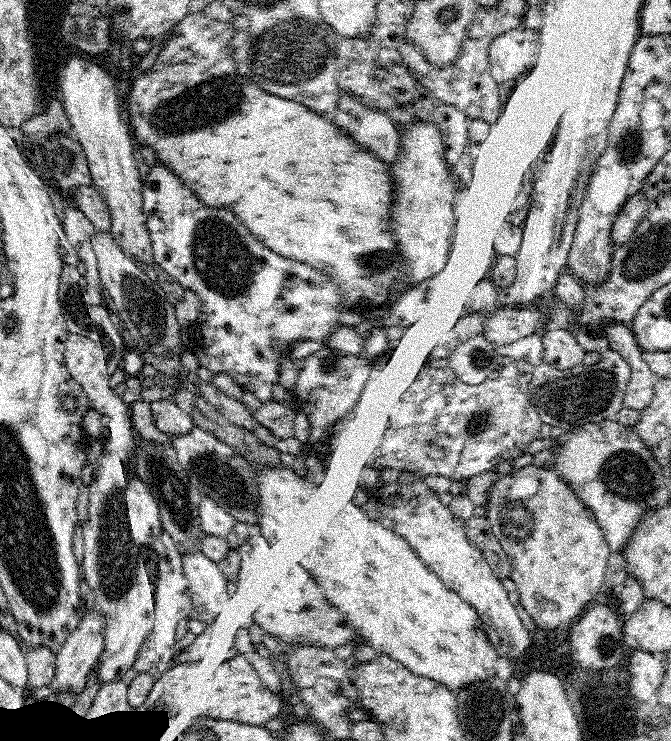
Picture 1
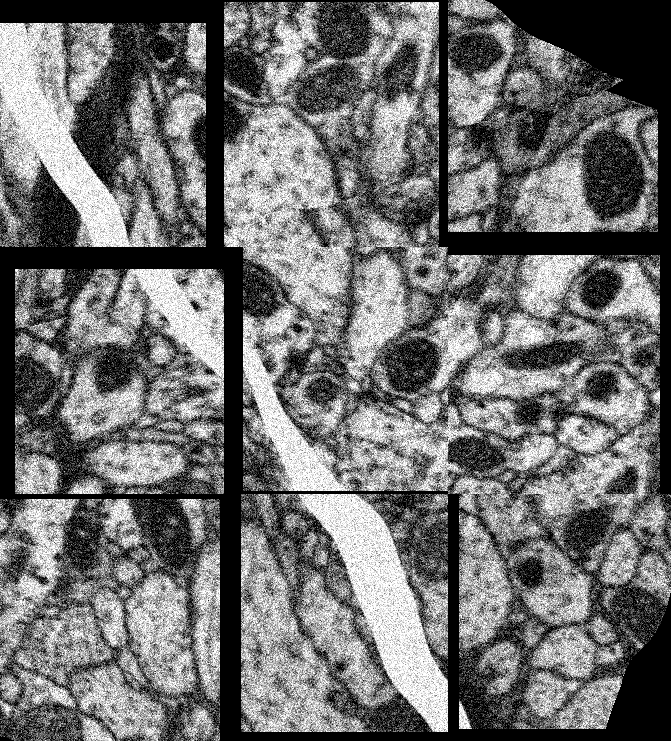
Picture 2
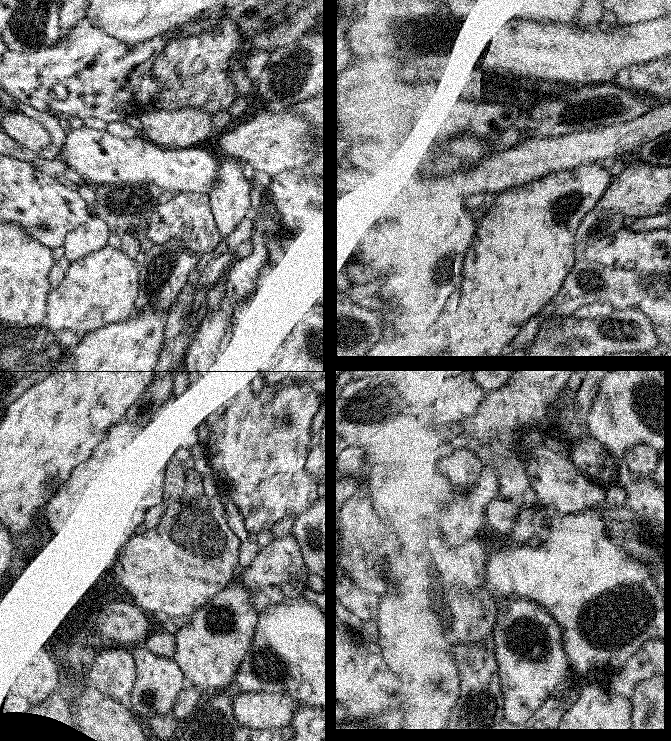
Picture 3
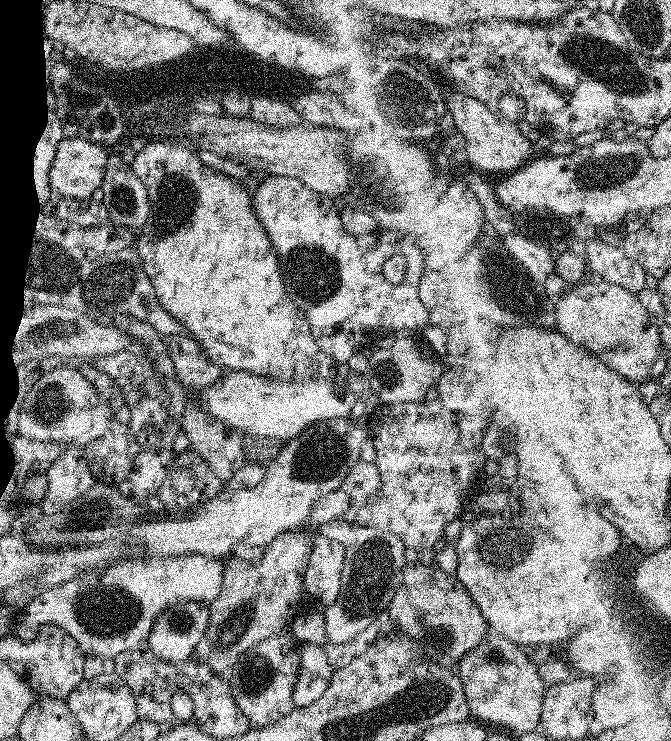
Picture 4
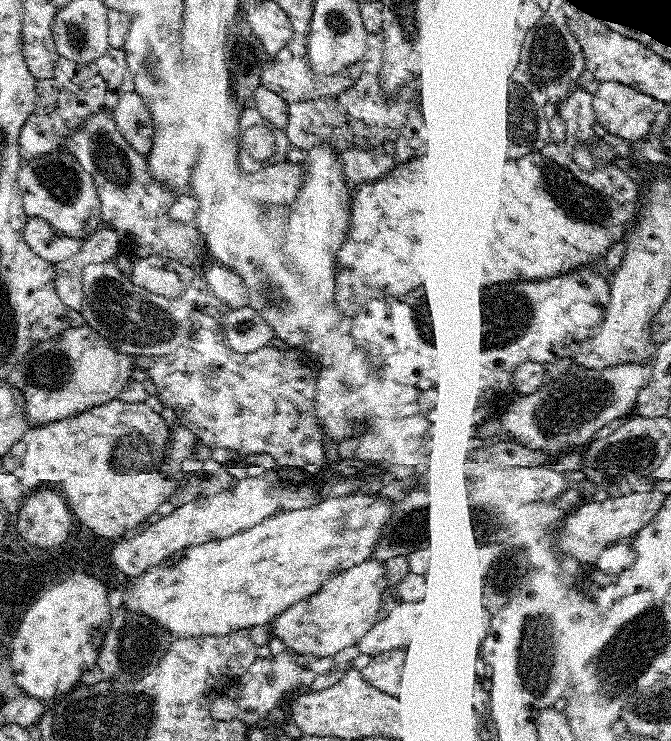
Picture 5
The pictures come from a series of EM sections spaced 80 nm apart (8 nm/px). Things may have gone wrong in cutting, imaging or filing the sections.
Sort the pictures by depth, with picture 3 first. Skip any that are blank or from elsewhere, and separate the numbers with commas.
3, 2, 4, 5, 1

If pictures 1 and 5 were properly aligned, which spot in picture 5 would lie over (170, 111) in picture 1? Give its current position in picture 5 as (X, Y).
(585, 194)

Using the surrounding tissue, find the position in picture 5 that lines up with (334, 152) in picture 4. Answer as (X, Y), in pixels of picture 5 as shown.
(617, 373)

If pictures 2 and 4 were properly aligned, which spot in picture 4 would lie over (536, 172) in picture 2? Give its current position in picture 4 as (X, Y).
(117, 534)

